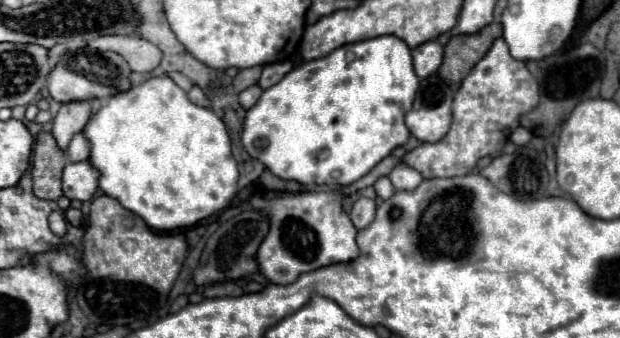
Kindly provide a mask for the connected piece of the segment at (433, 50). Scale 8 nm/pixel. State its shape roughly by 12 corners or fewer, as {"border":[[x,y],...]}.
{"border":[[436,40],[412,50],[414,72],[428,78],[440,68],[444,48]]}

